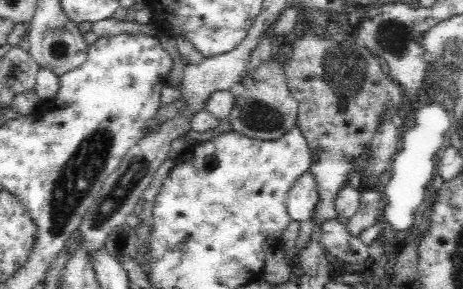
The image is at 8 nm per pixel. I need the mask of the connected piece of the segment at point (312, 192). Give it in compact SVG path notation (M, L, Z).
M309 172L299 175L287 190L285 207L291 220L300 223L309 220L318 199L317 184L313 176Z

